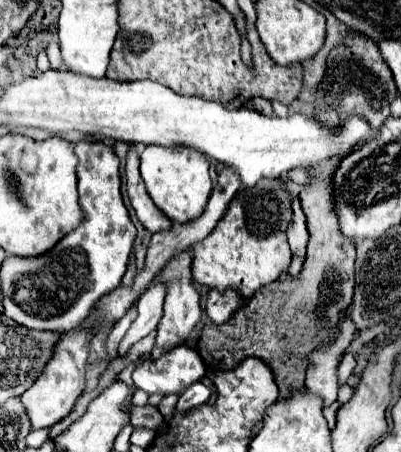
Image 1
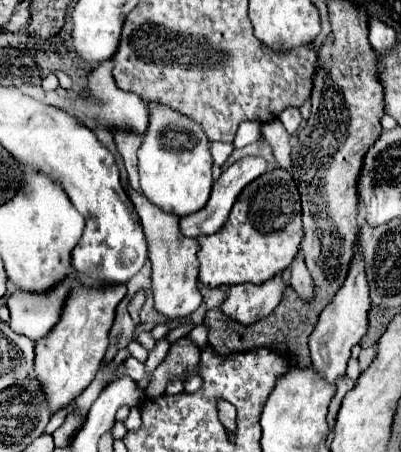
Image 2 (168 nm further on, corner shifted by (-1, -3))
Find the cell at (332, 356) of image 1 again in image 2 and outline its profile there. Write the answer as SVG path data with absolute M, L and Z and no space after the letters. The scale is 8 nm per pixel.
M359 240L355 244L355 254L351 260L351 268L347 272L347 278L341 286L341 290L335 294L331 304L327 304L317 320L317 326L313 334L309 336L309 348L311 348L311 362L317 374L321 374L327 382L335 382L339 376L345 374L347 362L351 358L351 348L359 344L359 340L367 334L367 314L371 310L369 300L369 284L365 278L365 262L363 262L363 250L359 246Z

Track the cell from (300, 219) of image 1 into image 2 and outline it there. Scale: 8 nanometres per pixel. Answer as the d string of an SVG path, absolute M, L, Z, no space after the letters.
M299 254L299 260L295 260L291 266L291 288L295 290L295 294L299 294L299 298L303 298L305 302L311 302L315 284L305 262L301 260L301 254Z

